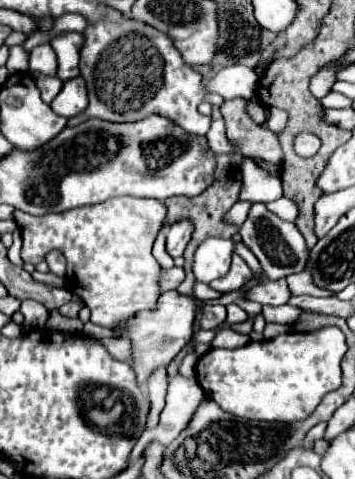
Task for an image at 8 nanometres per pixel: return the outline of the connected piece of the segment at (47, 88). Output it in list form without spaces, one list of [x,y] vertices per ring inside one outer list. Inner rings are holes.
[[[39,72],[33,76],[33,80],[35,80],[37,88],[41,90],[41,98],[43,98],[45,104],[51,104],[51,100],[59,94],[59,90],[63,86],[61,80],[51,78],[51,76],[45,76],[45,74],[39,74]]]

